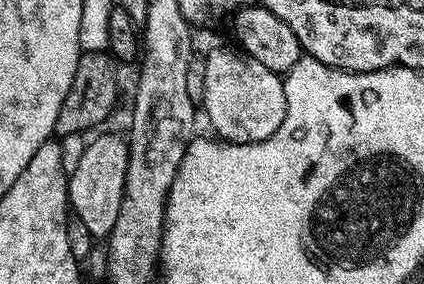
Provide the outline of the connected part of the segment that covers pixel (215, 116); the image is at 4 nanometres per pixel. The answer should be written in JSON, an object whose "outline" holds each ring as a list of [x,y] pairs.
{"outline":[[[226,47],[205,54],[205,92],[202,109],[221,140],[236,144],[261,143],[282,125],[286,115],[283,78],[260,61]]]}

